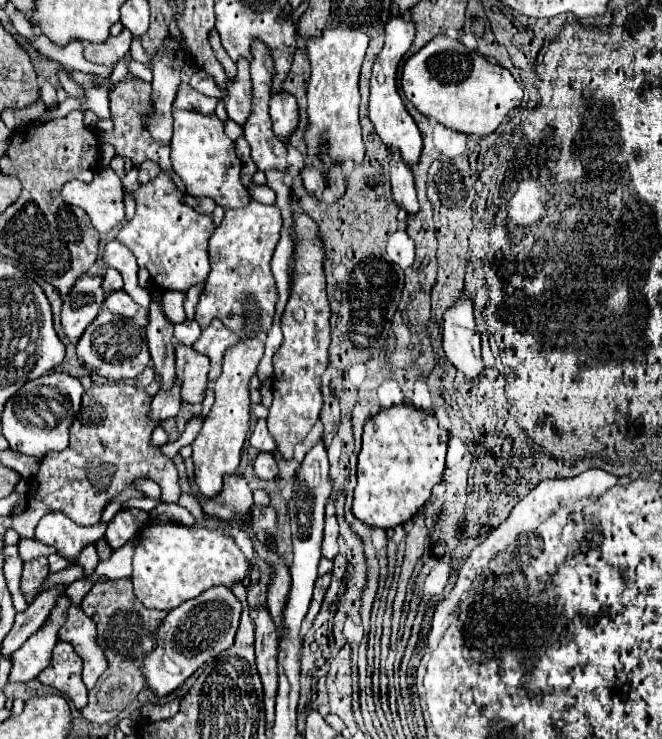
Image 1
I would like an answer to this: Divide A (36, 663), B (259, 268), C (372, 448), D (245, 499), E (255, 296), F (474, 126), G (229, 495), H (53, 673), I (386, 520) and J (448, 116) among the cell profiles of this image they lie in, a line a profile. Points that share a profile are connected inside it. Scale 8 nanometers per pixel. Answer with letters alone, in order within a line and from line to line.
A
B E
C I
D G
F J
H

